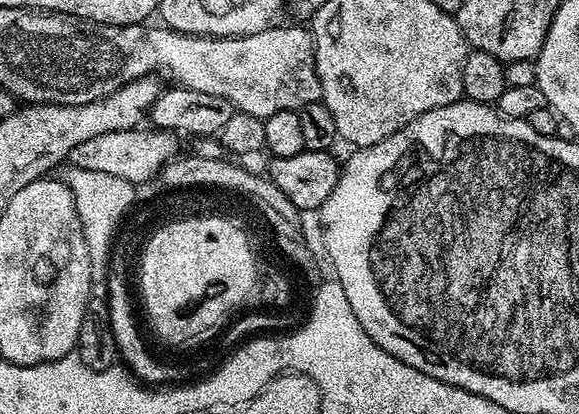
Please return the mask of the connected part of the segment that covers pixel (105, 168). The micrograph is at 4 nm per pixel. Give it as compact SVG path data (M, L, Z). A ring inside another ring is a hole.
M138 128L136 130L120 130L119 132L103 132L99 136L91 136L91 140L83 140L77 148L70 152L68 161L75 166L86 166L99 172L107 172L110 176L123 176L123 180L134 184L142 184L148 178L156 179L165 163L178 157L176 133L156 128Z

